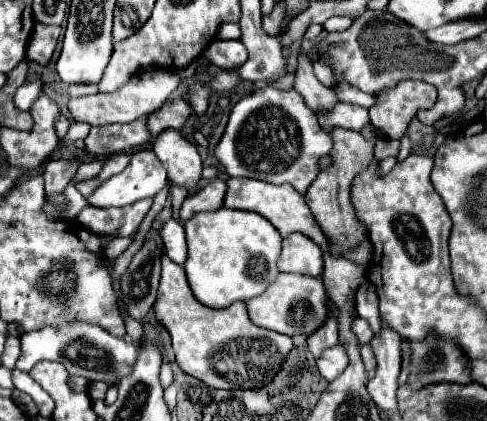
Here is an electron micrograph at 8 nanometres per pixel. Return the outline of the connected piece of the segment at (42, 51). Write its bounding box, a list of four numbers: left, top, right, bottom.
[26,21,60,65]

